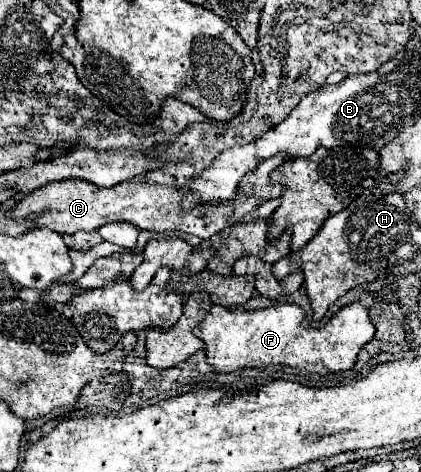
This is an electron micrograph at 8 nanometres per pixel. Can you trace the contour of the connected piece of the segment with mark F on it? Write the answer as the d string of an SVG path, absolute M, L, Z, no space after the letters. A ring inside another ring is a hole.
M278 302L262 310L232 310L212 306L204 320L196 326L196 336L206 346L208 364L212 364L218 372L234 372L246 366L260 368L266 364L286 364L314 374L350 370L360 348L372 340L374 332L376 326L360 302L340 308L320 328L316 328L312 322L308 324L304 308L286 302Z

